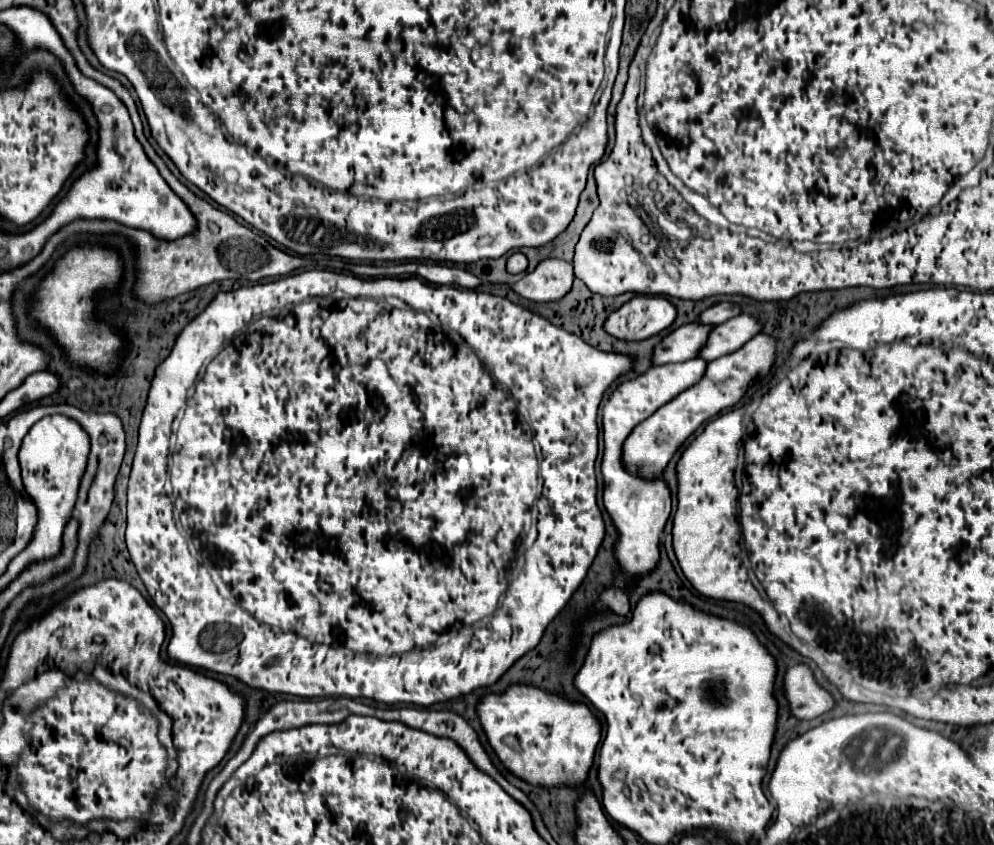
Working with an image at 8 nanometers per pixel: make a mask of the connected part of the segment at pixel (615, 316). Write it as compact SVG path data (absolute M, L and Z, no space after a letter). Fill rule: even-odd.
M638 296L608 316L606 332L620 340L644 340L668 328L676 314L676 306L662 296Z

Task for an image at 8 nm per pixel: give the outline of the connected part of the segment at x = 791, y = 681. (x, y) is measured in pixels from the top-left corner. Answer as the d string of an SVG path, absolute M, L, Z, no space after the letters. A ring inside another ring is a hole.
M804 662L788 668L784 676L784 690L792 714L800 720L812 720L832 710L836 704L832 694L816 682L814 672Z

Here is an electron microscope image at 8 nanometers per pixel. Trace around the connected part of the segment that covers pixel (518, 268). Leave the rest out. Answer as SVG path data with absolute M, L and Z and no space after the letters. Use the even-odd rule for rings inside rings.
M514 252L510 258L508 258L508 264L506 264L506 270L510 274L518 274L518 272L524 272L528 268L528 258L522 254L522 252Z

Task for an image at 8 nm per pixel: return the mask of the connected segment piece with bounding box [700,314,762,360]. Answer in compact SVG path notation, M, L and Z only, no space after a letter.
M740 314L736 318L730 318L728 322L714 326L700 356L706 360L716 360L728 352L742 348L758 332L762 332L762 322L758 318L750 314Z

